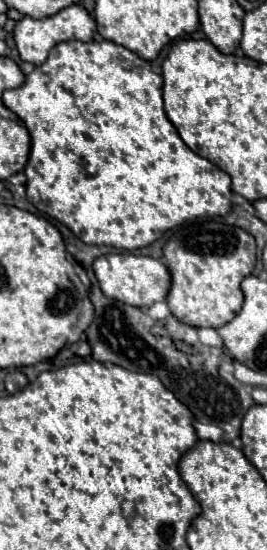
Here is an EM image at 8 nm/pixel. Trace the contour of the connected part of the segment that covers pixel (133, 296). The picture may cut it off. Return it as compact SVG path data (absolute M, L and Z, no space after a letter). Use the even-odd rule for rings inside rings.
M131 253L103 255L95 259L93 271L95 271L95 277L99 279L101 291L107 297L133 307L141 307L141 309L147 309L157 301L165 301L171 289L169 269L159 259L145 257L145 255L131 255Z

